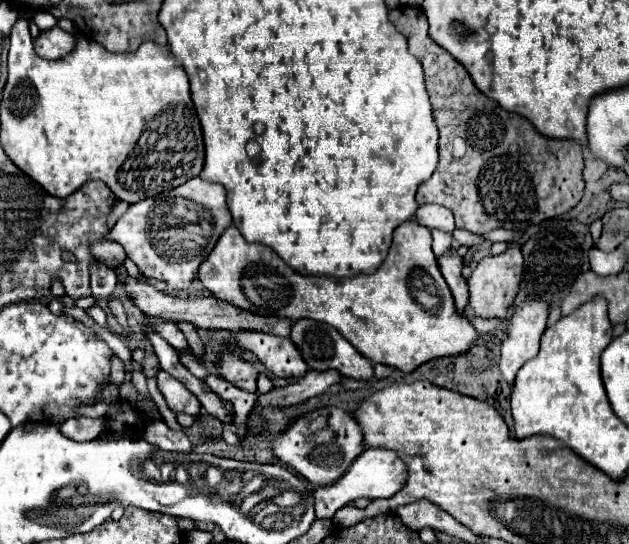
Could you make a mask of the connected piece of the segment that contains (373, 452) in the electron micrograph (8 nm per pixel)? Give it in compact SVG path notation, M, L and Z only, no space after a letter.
M368 449L368 451L360 453L352 461L352 465L346 469L346 473L342 477L338 477L334 483L324 485L324 487L316 487L312 491L316 517L318 519L332 519L338 509L342 509L344 505L352 503L358 497L366 497L366 499L392 497L404 485L404 481L406 481L404 463L398 459L396 453L392 453L388 449Z

